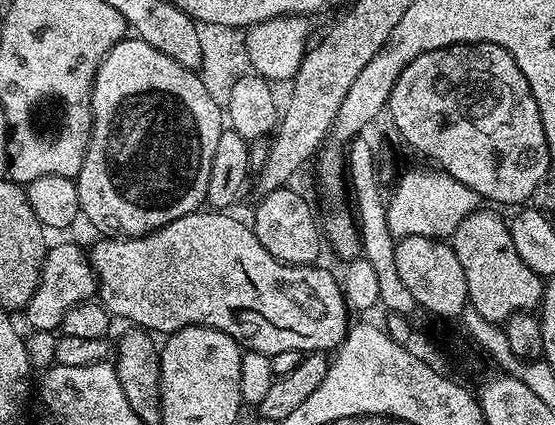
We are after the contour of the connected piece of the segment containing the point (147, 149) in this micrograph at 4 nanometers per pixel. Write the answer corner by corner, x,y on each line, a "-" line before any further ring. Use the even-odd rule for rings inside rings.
137,36
124,37
103,58
103,63
95,73
95,83
91,89
91,139
85,152
85,160
77,175
79,183
79,208
84,219
88,218
107,236
139,238
143,234
151,234
157,228
169,224
186,214
194,214
207,201
207,185
209,184
209,168
213,164
213,152
217,149
217,140
221,140
221,132
225,129
225,114
221,106
213,100
200,75
194,70
187,70
177,60
165,56
165,52
157,52
149,44
145,44

